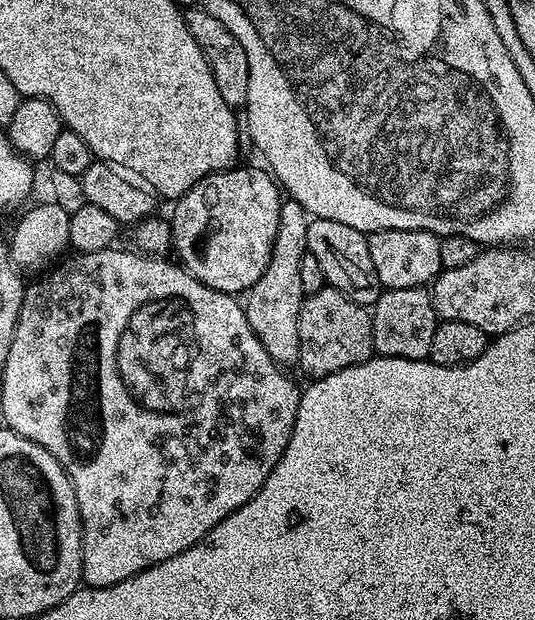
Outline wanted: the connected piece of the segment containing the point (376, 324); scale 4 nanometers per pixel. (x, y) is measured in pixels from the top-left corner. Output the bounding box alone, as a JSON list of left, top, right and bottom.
[371,287,439,359]

